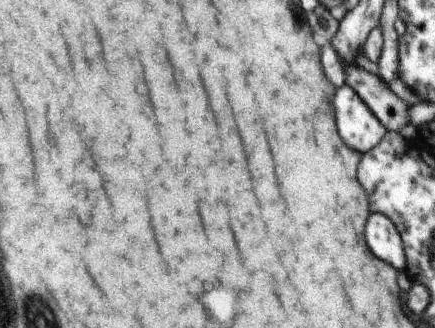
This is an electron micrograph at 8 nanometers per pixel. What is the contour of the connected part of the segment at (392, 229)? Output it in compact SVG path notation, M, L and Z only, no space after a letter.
M383 214L369 215L365 223L365 241L369 241L369 249L381 257L381 261L389 261L393 269L403 271L405 267L404 246L400 232L392 221Z

